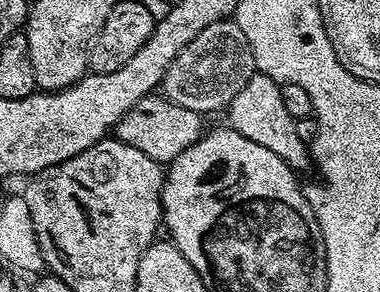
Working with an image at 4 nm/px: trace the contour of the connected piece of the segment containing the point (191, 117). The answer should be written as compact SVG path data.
M150 94L139 98L139 102L135 102L135 106L127 110L127 114L123 114L115 129L115 136L127 146L143 150L143 154L147 154L147 158L151 158L156 164L167 166L202 136L201 120L202 113L187 110L187 106L171 102L164 94Z

